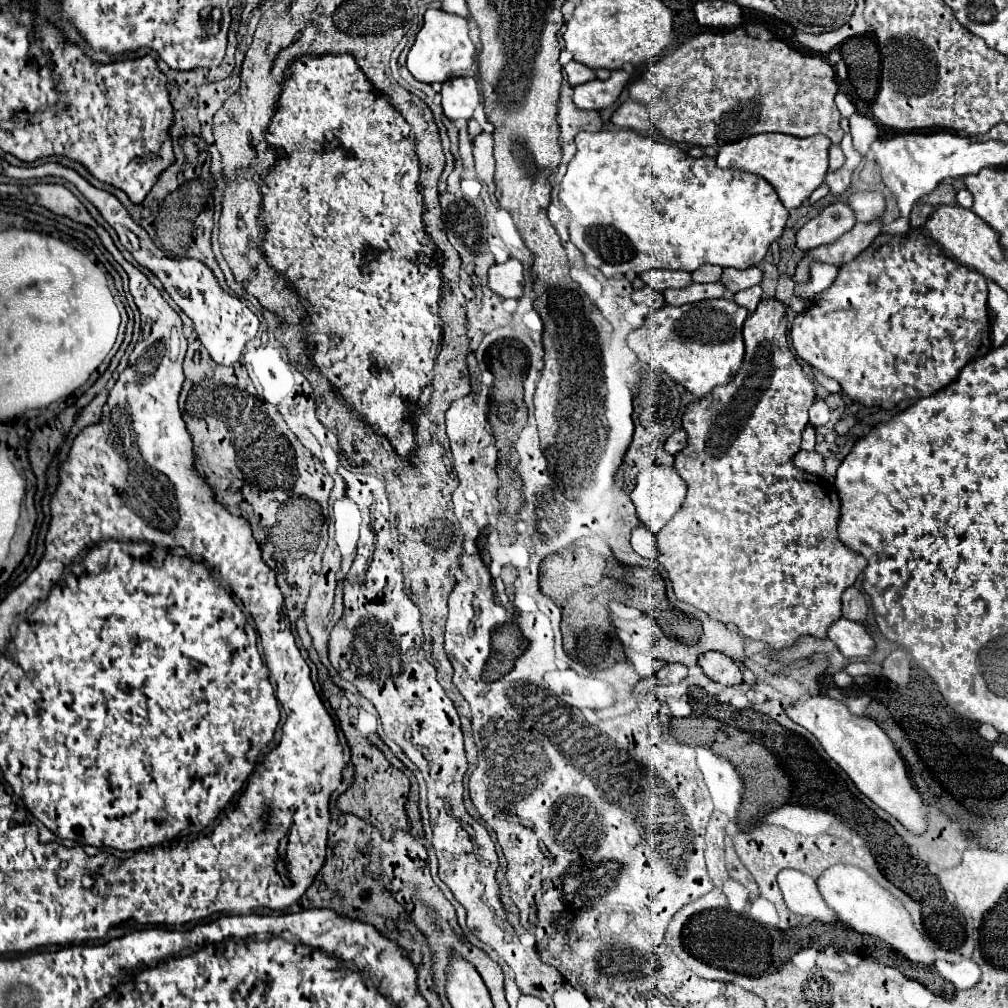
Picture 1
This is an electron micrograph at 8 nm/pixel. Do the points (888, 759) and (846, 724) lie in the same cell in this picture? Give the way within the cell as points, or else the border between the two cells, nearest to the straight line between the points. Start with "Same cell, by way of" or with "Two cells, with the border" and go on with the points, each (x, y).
Same cell, by way of (864, 750)

